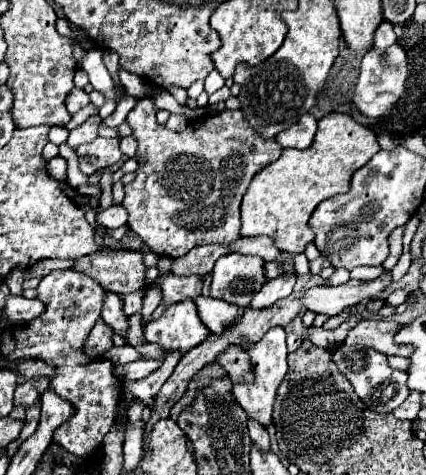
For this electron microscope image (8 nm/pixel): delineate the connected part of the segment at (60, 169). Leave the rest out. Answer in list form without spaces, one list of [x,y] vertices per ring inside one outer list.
[[[55,156],[53,160],[49,160],[49,164],[47,164],[47,172],[55,178],[55,180],[65,180],[65,176],[67,176],[67,162],[61,158],[61,156]]]

